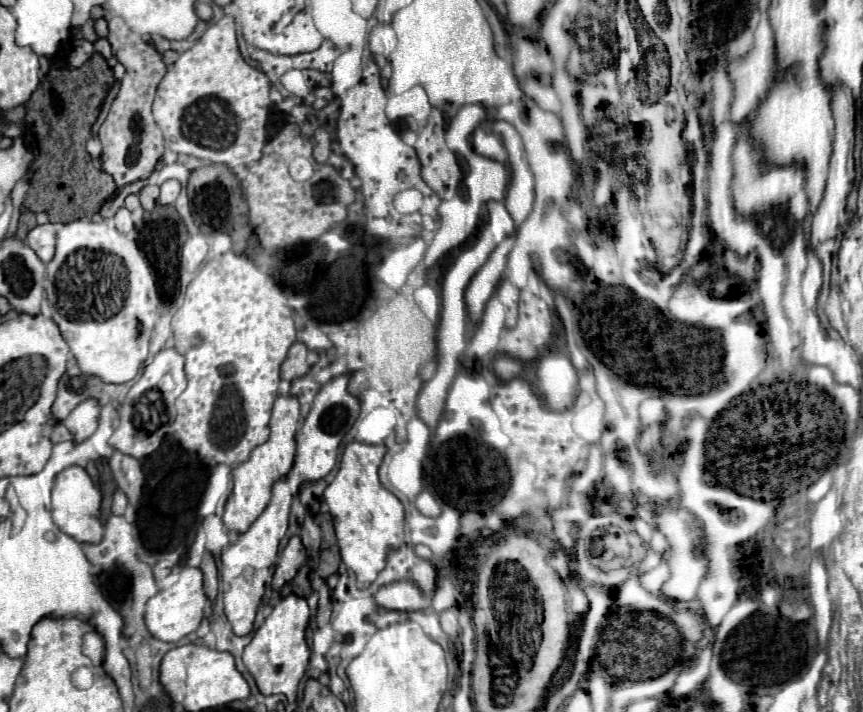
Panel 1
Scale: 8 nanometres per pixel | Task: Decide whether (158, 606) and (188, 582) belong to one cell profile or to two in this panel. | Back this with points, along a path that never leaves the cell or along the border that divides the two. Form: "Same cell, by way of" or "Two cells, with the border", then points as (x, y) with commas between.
Same cell, by way of (166, 606)

